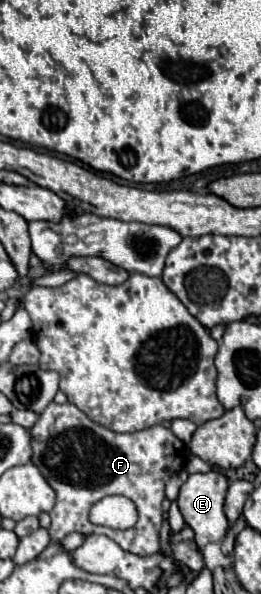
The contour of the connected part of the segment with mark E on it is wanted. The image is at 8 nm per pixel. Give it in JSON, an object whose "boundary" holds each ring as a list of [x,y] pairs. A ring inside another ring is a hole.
{"boundary":[[[217,471],[189,475],[189,479],[183,483],[183,487],[179,491],[179,497],[177,497],[179,511],[181,511],[183,519],[185,519],[185,525],[193,529],[195,543],[201,549],[211,541],[221,541],[229,531],[229,521],[227,521],[227,517],[223,513],[225,493],[227,493],[227,477],[217,473]]]}

